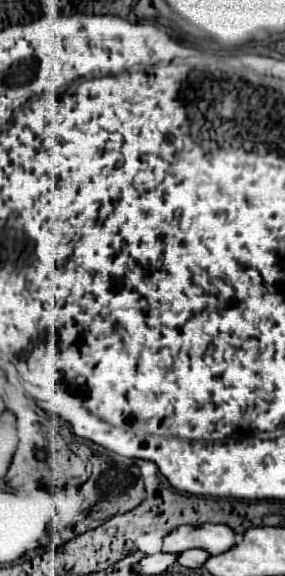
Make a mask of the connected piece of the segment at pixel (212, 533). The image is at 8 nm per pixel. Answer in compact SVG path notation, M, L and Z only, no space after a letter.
M202 524L202 526L178 526L178 530L172 530L166 540L162 552L180 554L190 548L206 550L208 554L216 556L226 550L230 550L236 544L236 536L230 526L224 524Z

